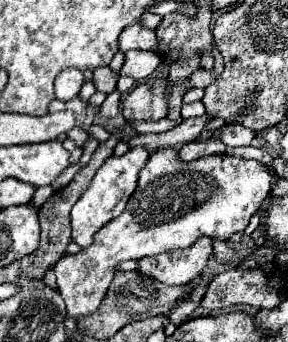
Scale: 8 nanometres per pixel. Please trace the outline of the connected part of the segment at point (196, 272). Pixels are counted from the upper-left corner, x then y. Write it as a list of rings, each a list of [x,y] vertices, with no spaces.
[[[199,237],[187,249],[159,253],[155,257],[141,257],[137,267],[143,275],[165,285],[187,285],[203,273],[211,253],[213,241],[209,237]]]

